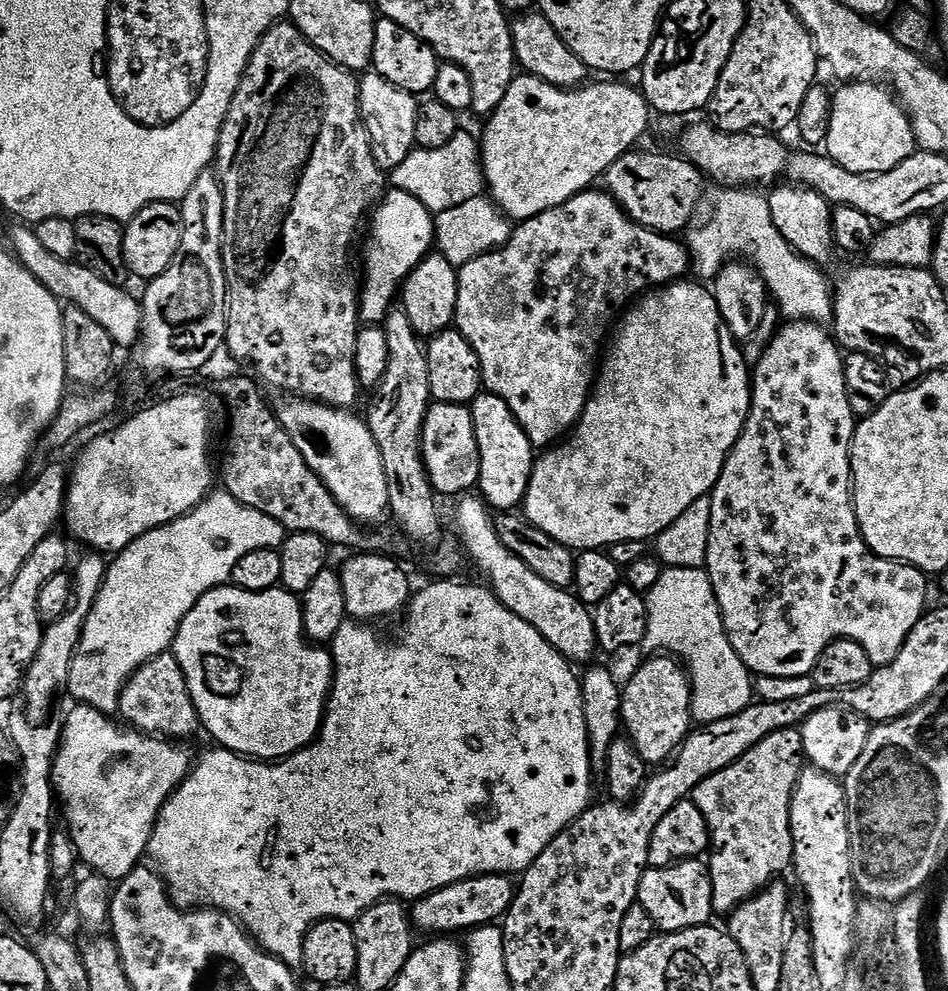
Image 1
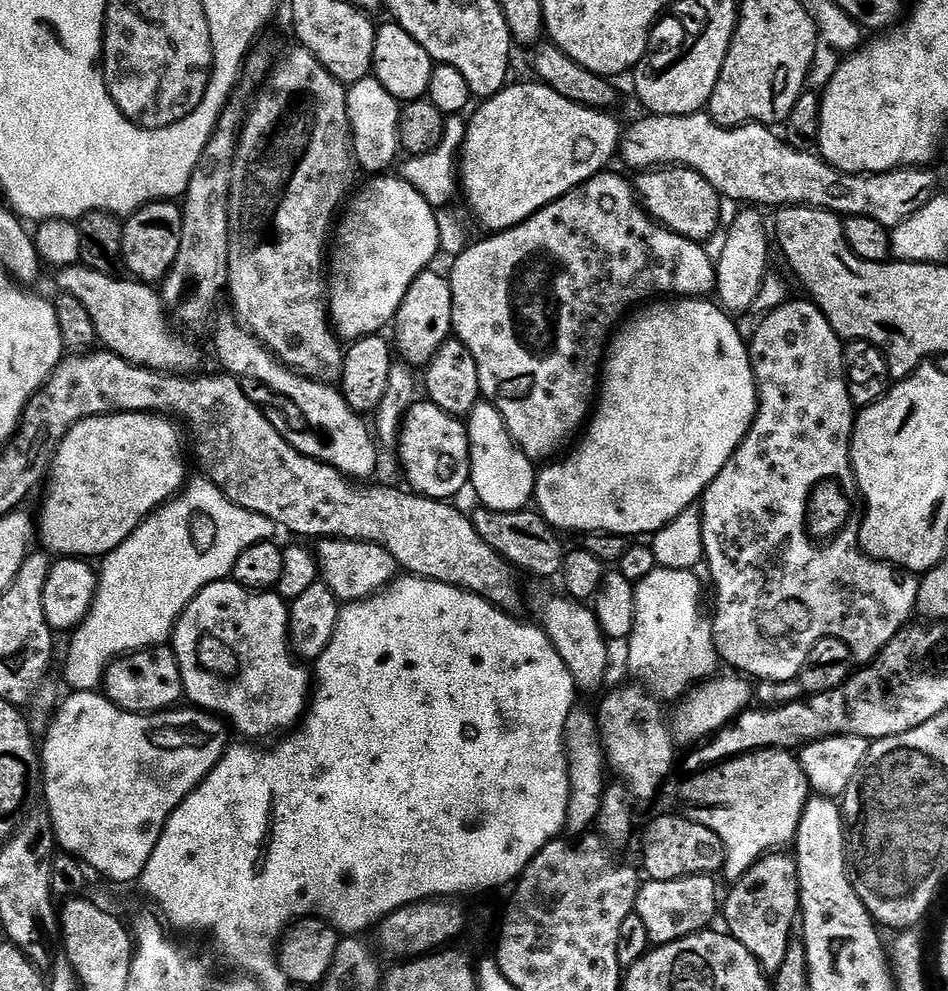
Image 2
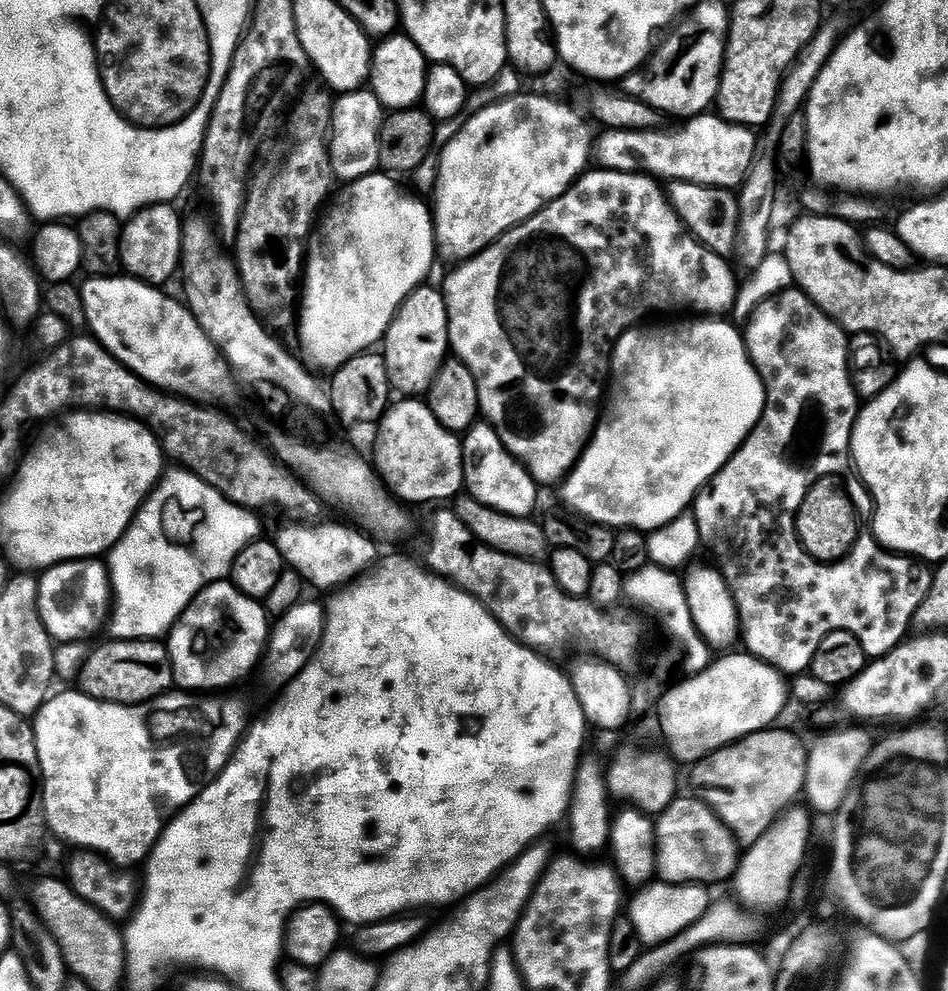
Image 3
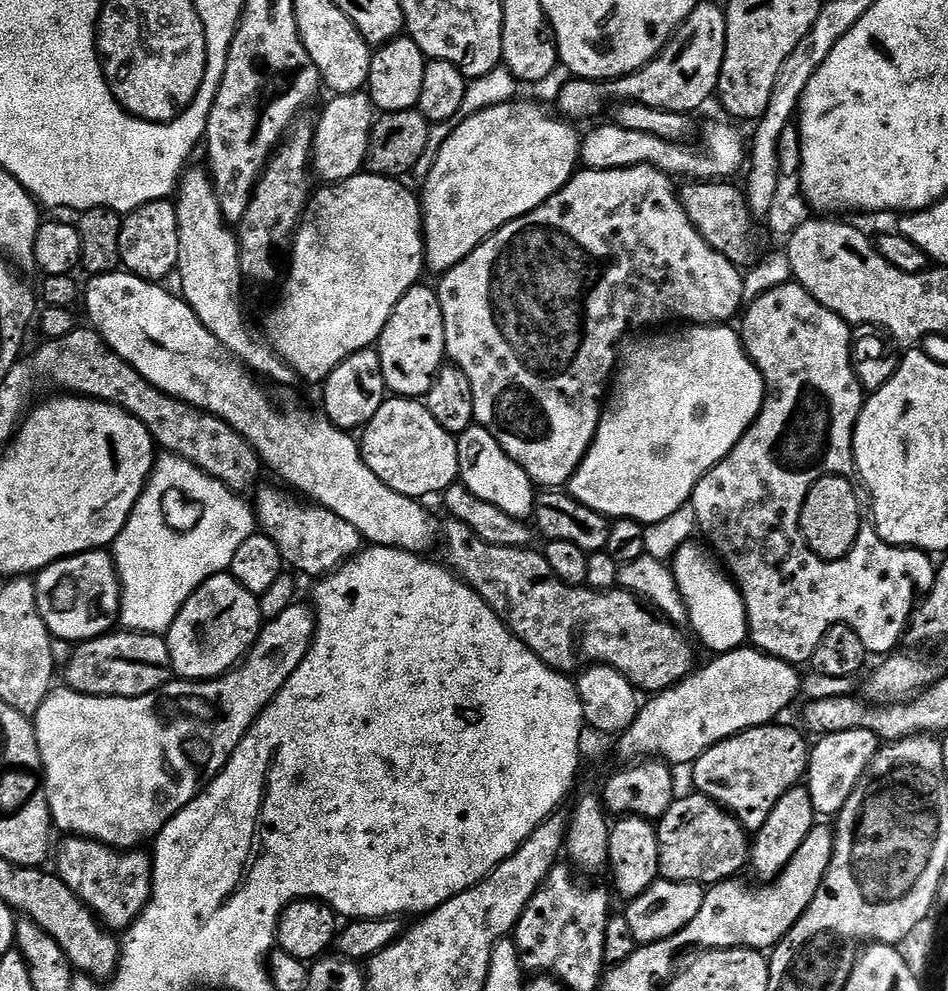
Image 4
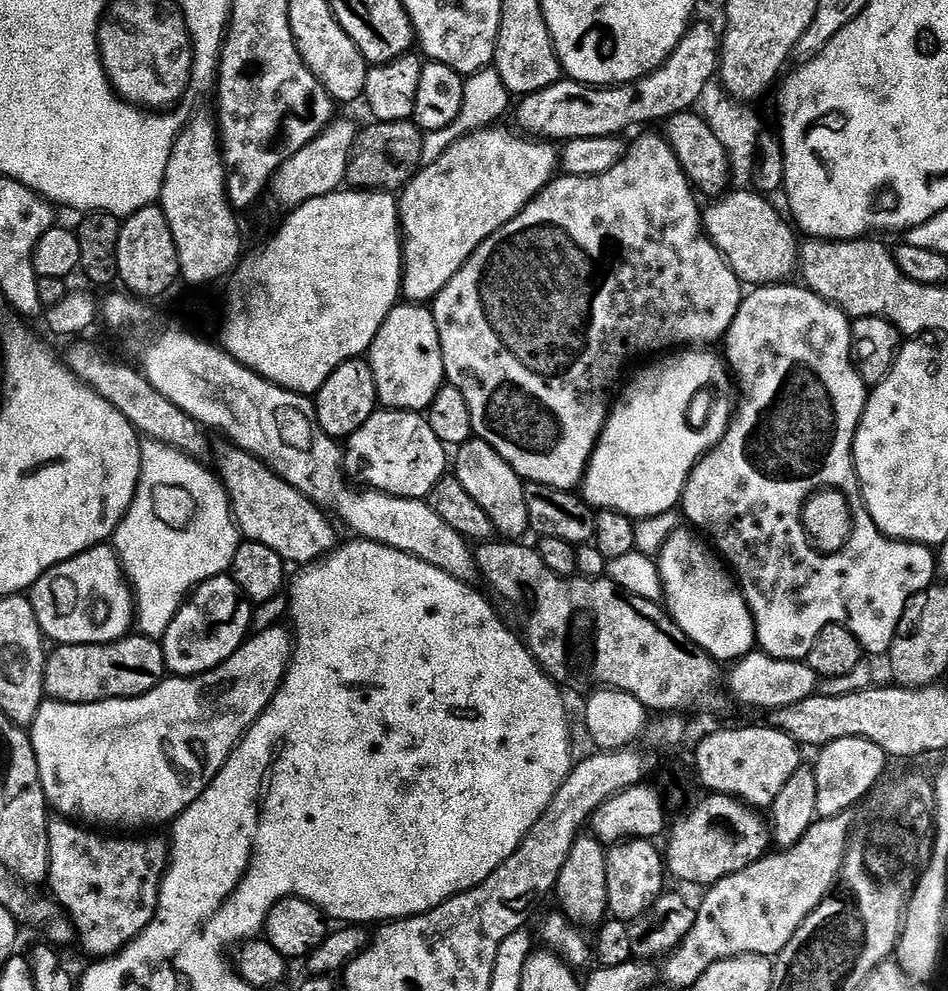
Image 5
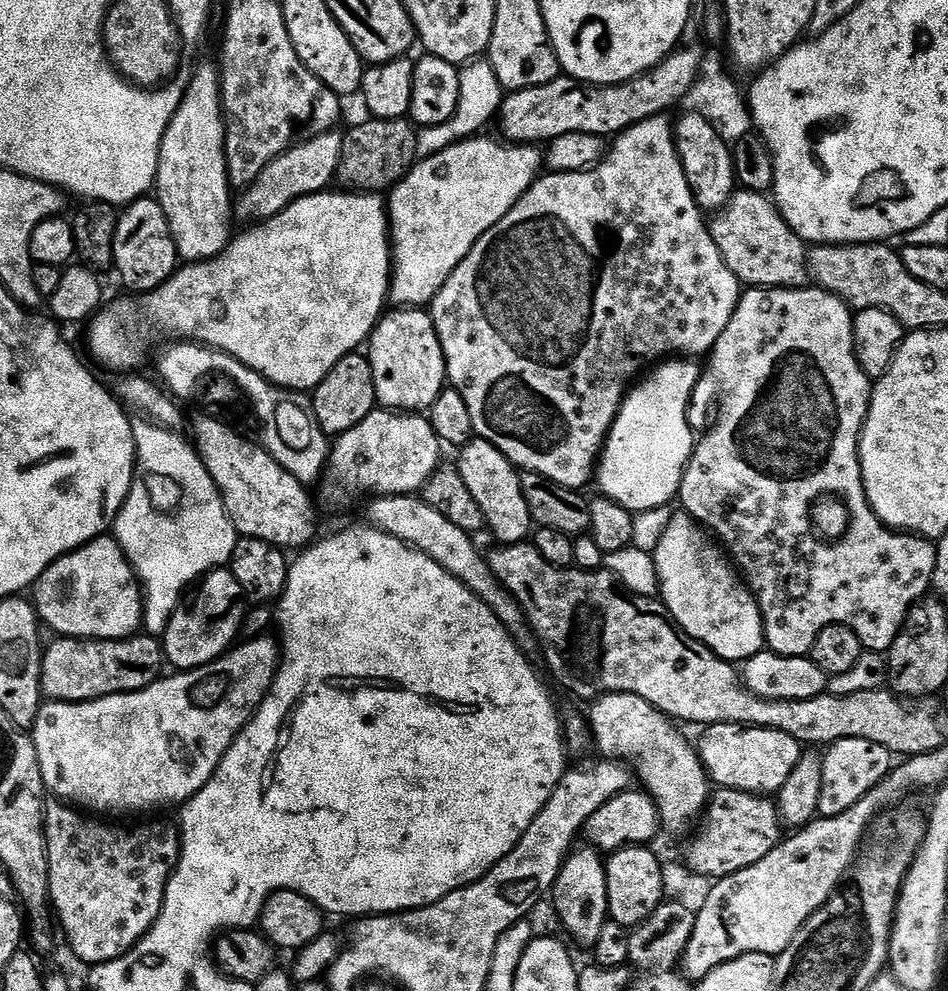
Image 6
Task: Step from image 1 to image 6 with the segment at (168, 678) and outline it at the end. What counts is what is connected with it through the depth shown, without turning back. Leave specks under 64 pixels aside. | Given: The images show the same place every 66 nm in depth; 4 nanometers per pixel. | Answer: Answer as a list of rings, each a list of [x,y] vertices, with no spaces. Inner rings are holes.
[[[133,634],[126,640],[56,638],[53,641],[49,648],[47,645],[43,649],[44,661],[40,667],[41,693],[52,702],[84,704],[87,700],[141,692],[161,679],[166,668],[161,641],[147,634]]]

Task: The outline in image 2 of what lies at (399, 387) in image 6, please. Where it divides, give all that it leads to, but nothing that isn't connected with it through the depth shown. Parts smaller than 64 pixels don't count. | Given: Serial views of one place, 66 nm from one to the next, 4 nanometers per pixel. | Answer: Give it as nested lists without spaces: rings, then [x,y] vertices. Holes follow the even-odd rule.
[[[426,270],[414,278],[402,306],[396,311],[394,348],[399,359],[409,366],[427,366],[438,354],[438,350],[453,335],[452,330],[452,286],[447,275],[439,276]]]

